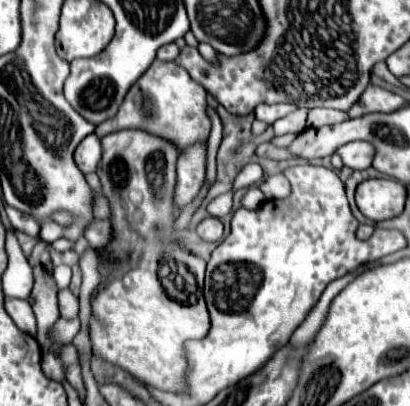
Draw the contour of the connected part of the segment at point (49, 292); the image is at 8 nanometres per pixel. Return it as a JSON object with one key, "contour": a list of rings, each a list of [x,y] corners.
{"contour":[[[39,240],[29,256],[29,264],[31,264],[33,276],[35,276],[35,286],[29,296],[29,302],[33,306],[33,314],[37,318],[37,328],[39,328],[37,342],[41,344],[43,352],[49,352],[47,350],[51,346],[49,330],[59,318],[59,306],[57,306],[57,292],[59,290],[53,280],[51,258],[49,258],[49,254],[45,256],[43,252],[47,252],[47,244],[43,240]]]}

